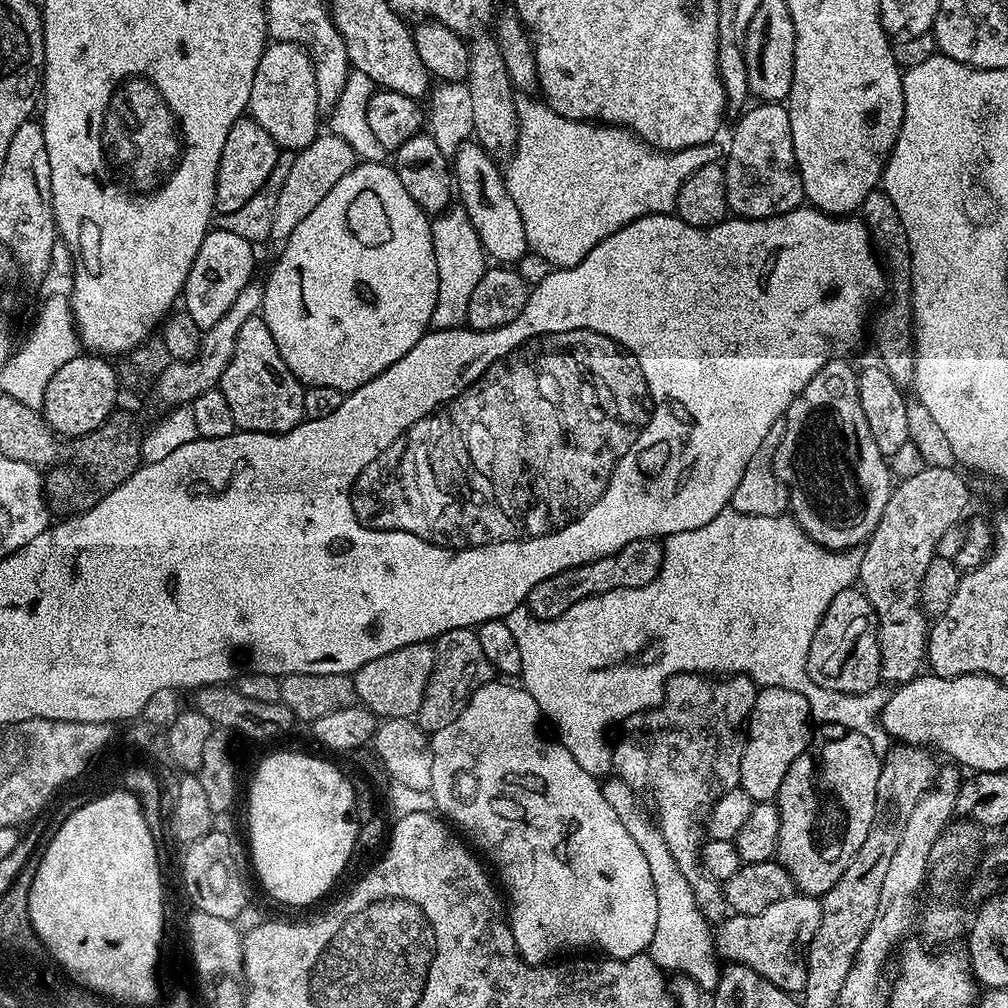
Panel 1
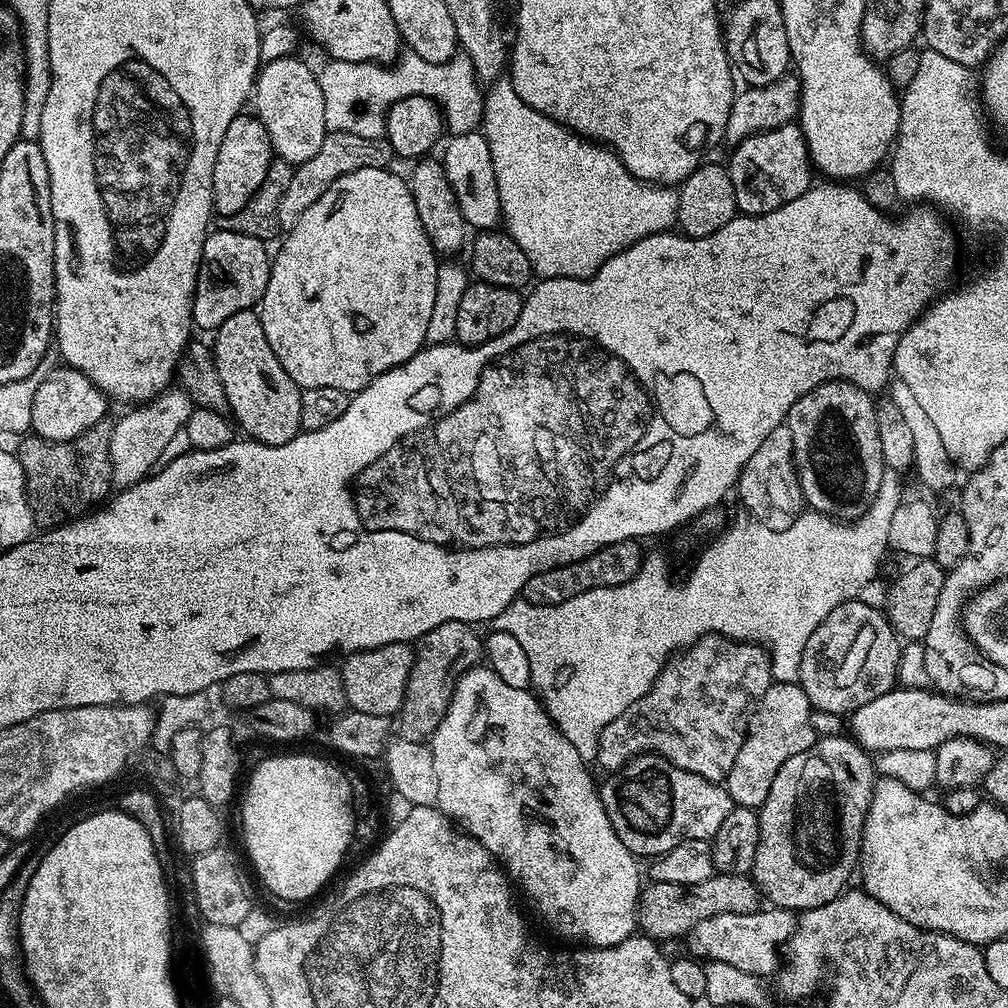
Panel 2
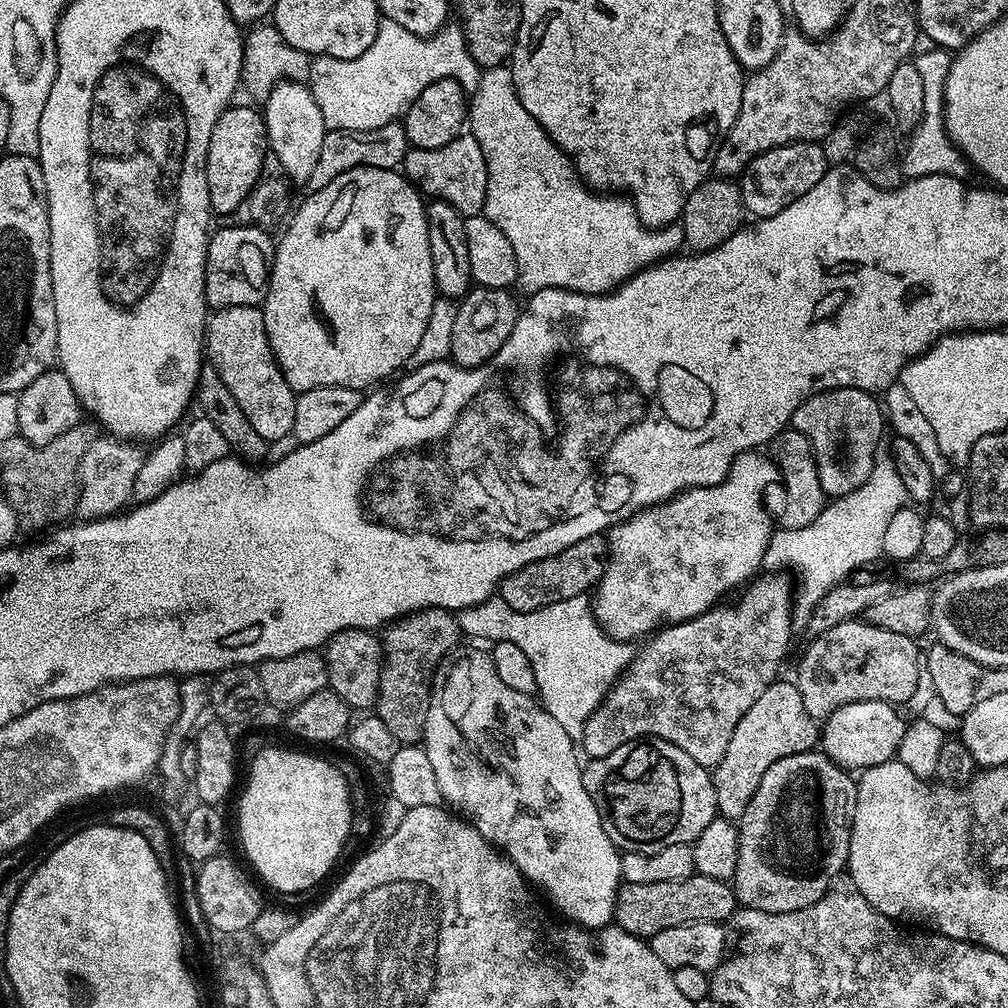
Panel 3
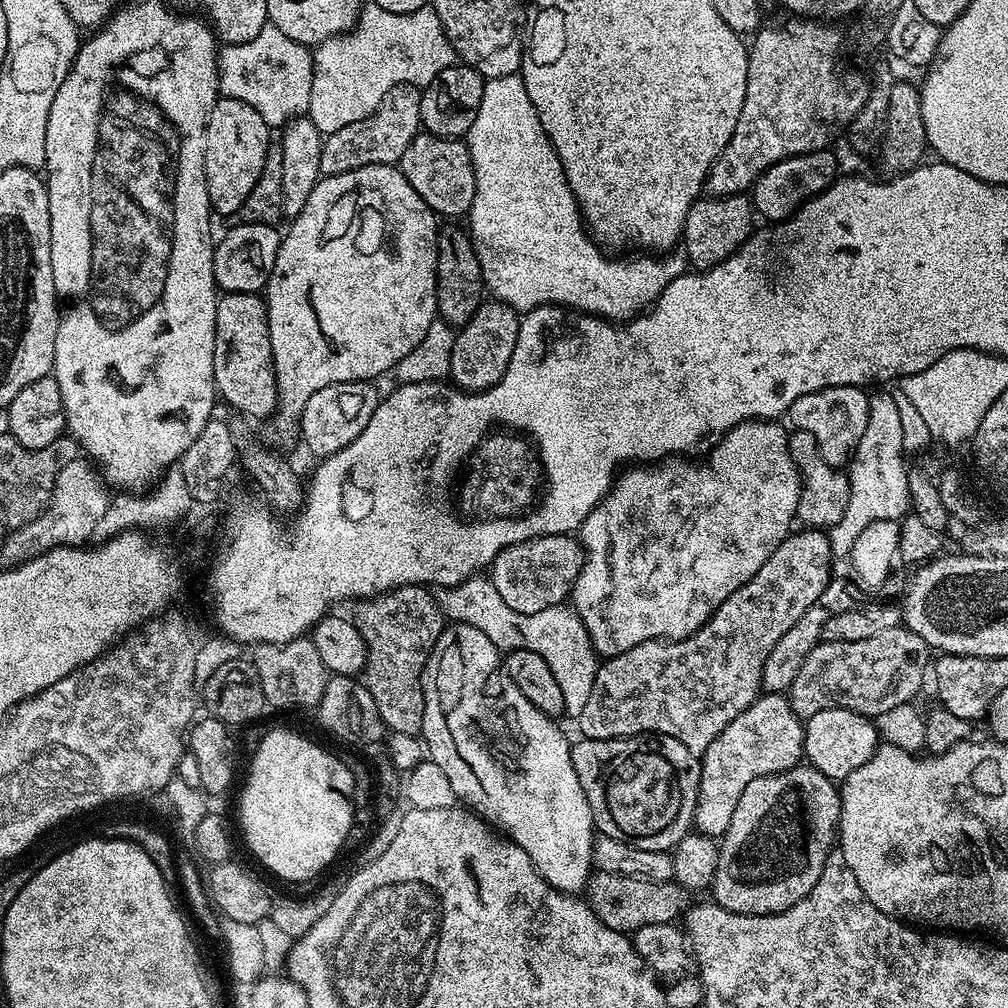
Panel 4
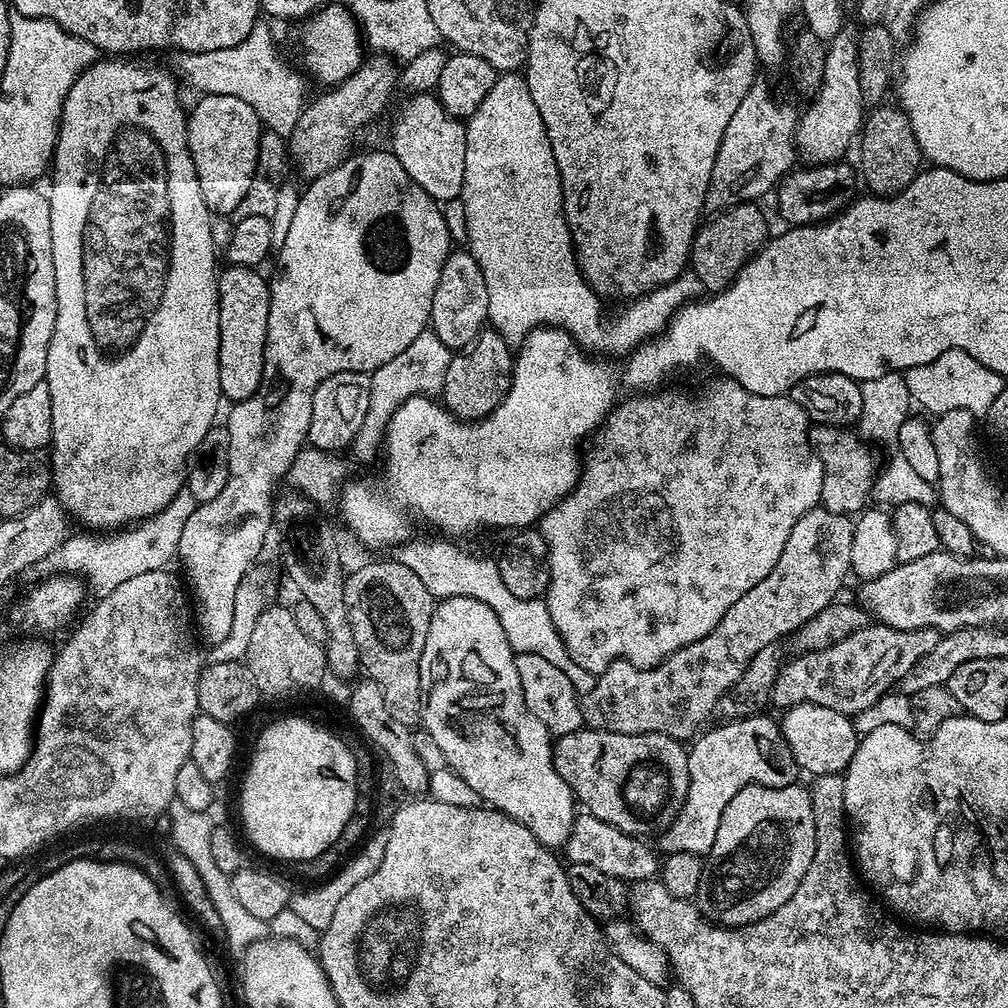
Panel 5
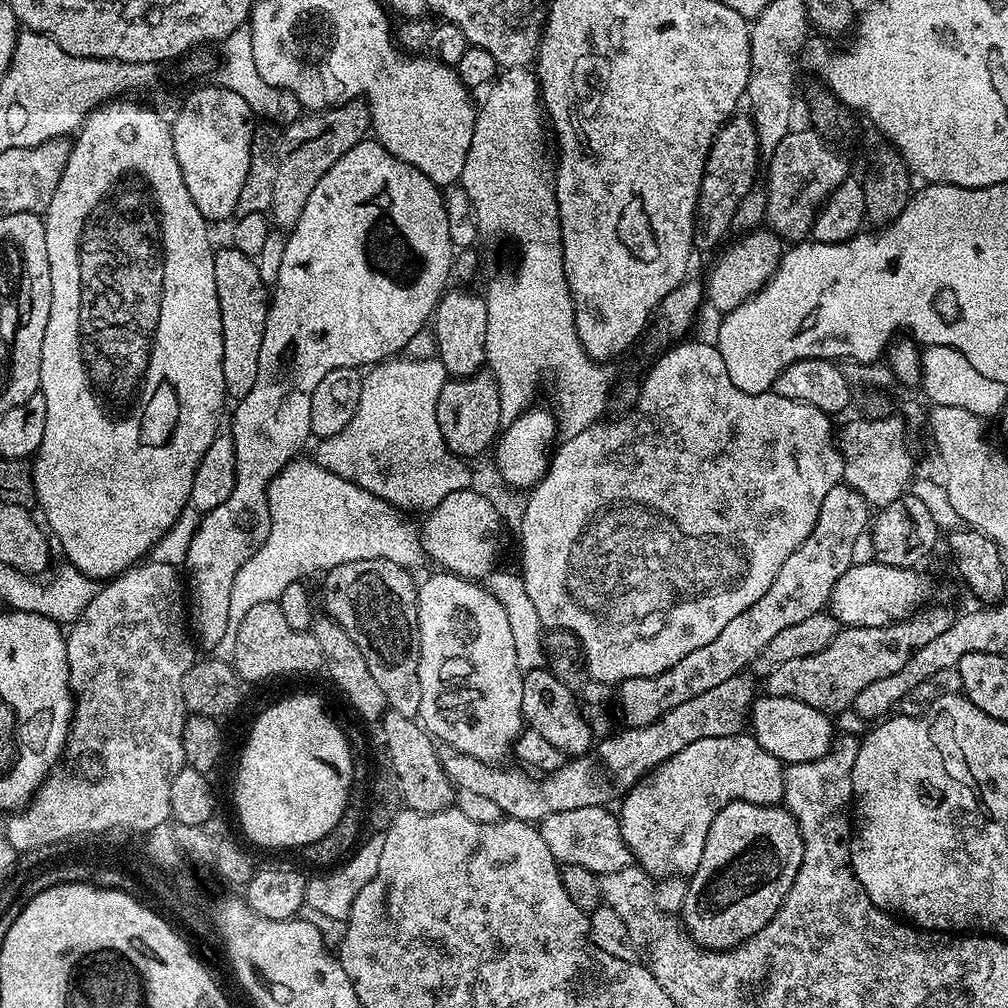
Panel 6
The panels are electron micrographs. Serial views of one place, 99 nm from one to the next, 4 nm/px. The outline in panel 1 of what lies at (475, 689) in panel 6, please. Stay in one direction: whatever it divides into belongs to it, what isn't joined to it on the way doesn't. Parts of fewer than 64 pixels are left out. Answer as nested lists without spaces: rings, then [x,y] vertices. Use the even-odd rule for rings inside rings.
[[[493,682],[481,686],[464,704],[458,718],[454,722],[450,722],[450,726],[431,733],[430,782],[432,787],[430,791],[436,803],[435,811],[441,817],[451,821],[477,849],[480,847],[492,859],[491,867],[494,872],[494,867],[496,867],[495,875],[498,880],[498,875],[500,875],[499,883],[502,885],[502,892],[506,897],[506,915],[510,930],[514,934],[514,946],[527,964],[546,964],[555,961],[559,957],[556,956],[559,952],[575,953],[572,952],[575,948],[597,948],[600,954],[614,960],[625,960],[631,956],[647,953],[658,921],[658,899],[654,892],[654,883],[650,878],[649,865],[646,863],[645,855],[639,849],[638,843],[631,838],[630,832],[622,826],[621,819],[618,818],[618,814],[614,814],[613,807],[603,798],[601,781],[595,776],[586,774],[586,770],[582,770],[582,766],[578,766],[578,762],[574,762],[574,754],[570,754],[570,750],[566,750],[563,744],[555,739],[547,740],[540,733],[542,717],[540,707],[536,705],[534,698],[530,698],[530,694],[522,686],[516,685],[515,688],[512,685],[515,683],[500,683],[504,684]]]

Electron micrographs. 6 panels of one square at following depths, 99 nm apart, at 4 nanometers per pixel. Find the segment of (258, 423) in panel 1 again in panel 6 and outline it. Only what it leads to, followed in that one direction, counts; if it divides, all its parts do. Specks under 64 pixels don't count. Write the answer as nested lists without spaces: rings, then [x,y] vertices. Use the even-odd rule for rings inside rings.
[[[225,246],[214,255],[214,286],[218,286],[218,306],[222,314],[222,378],[224,391],[238,402],[254,390],[258,378],[258,354],[262,350],[262,334],[266,330],[266,318],[270,292],[258,274],[255,259],[242,250]]]

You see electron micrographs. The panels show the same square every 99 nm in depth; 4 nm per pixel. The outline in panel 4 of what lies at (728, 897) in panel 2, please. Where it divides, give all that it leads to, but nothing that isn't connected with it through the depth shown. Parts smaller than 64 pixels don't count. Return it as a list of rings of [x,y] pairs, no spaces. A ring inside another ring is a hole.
[[[599,870],[593,871],[588,877],[586,899],[602,923],[610,926],[610,930],[618,930],[625,934],[637,932],[642,926],[679,921],[690,907],[688,889],[672,880],[646,882],[638,878],[626,878],[622,874]]]

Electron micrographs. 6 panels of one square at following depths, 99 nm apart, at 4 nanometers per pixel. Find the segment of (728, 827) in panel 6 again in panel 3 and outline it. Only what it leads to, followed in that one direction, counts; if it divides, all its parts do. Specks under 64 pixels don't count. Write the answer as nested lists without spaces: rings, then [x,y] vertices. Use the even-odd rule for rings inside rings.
[[[820,750],[778,758],[778,762],[762,774],[762,782],[758,782],[758,790],[754,790],[754,798],[750,798],[750,806],[746,806],[746,814],[742,814],[738,822],[738,862],[730,883],[743,907],[786,914],[814,906],[847,869],[856,805],[856,780],[848,776],[851,775]]]

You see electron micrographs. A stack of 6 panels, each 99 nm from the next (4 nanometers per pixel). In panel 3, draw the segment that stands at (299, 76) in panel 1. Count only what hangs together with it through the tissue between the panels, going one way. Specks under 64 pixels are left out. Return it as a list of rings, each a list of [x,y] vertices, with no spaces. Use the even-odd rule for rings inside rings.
[[[284,80],[272,88],[270,94],[264,98],[263,104],[265,106],[262,107],[262,115],[267,127],[269,149],[278,158],[293,185],[307,185],[328,131],[313,94],[301,81]]]

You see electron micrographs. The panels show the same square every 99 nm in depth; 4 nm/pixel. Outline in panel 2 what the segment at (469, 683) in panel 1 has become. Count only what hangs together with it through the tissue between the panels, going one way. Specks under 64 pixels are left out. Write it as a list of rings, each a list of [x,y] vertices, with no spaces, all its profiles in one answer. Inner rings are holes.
[[[442,622],[442,626],[434,626],[434,630],[420,637],[414,648],[416,660],[408,675],[404,701],[394,717],[395,731],[396,728],[400,731],[397,732],[399,739],[419,744],[431,741],[438,722],[444,717],[444,712],[448,708],[450,685],[457,671],[456,663],[460,660],[461,669],[481,663],[482,640],[479,635],[476,637],[476,632],[475,627],[466,626],[462,622]]]

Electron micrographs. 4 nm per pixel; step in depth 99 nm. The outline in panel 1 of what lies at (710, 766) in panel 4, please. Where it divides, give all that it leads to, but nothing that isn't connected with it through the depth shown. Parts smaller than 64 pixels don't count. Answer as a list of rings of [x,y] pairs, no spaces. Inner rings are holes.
[[[761,687],[757,691],[746,725],[740,771],[740,788],[746,790],[746,794],[750,794],[754,802],[775,801],[782,786],[782,778],[786,778],[786,770],[790,770],[794,758],[809,751],[808,739],[812,736],[813,728],[810,723],[811,715],[808,700],[794,690]]]

